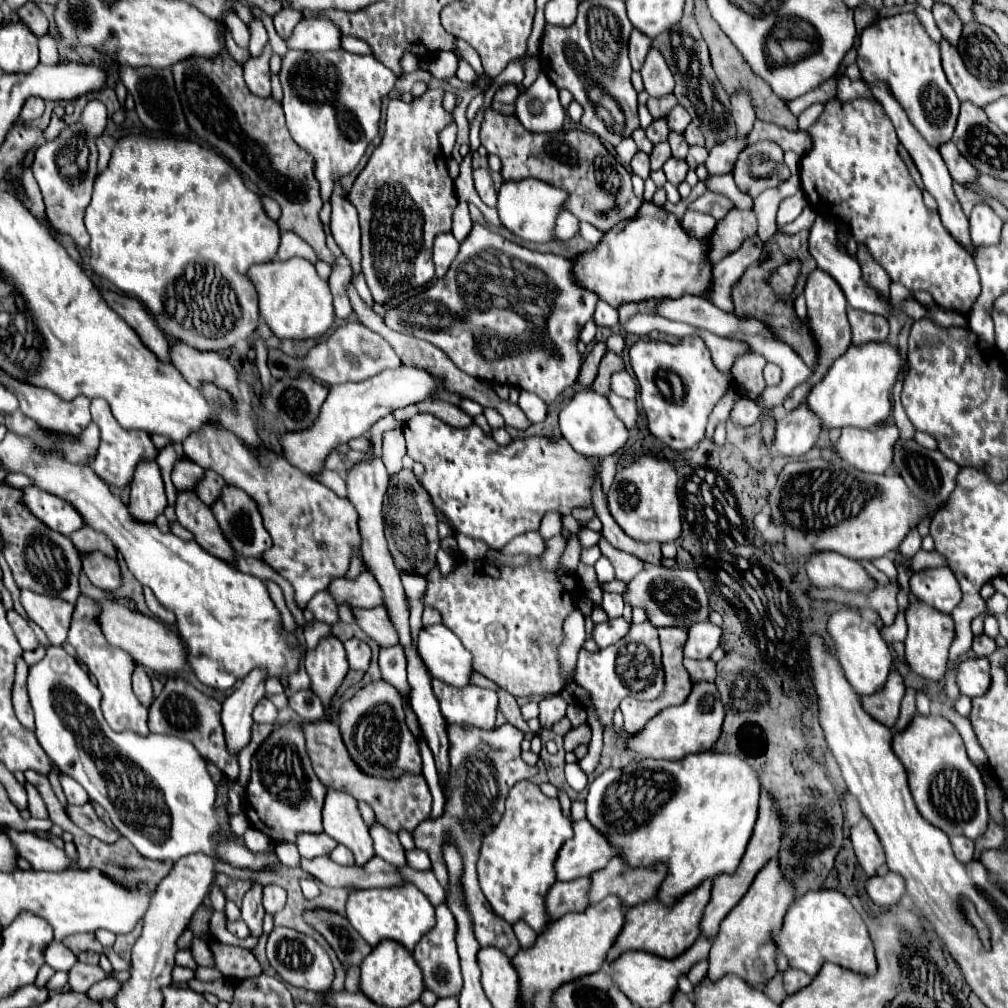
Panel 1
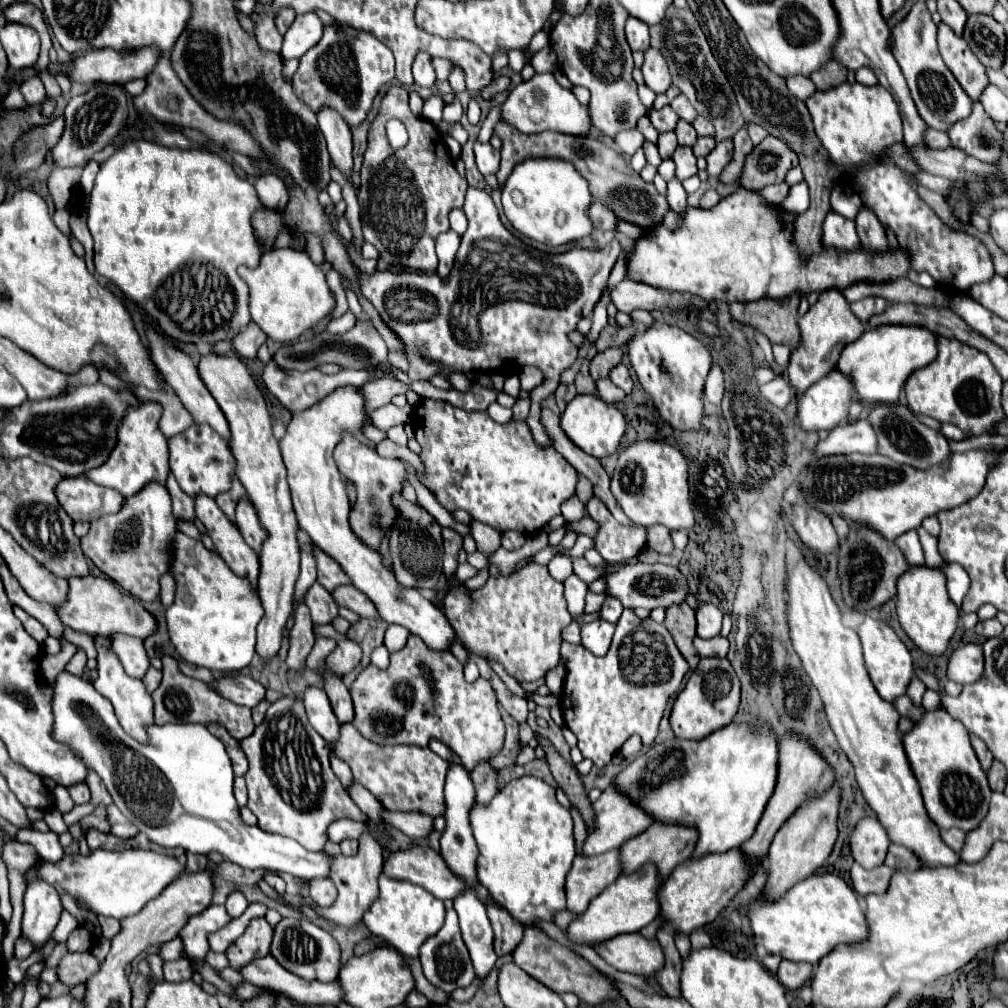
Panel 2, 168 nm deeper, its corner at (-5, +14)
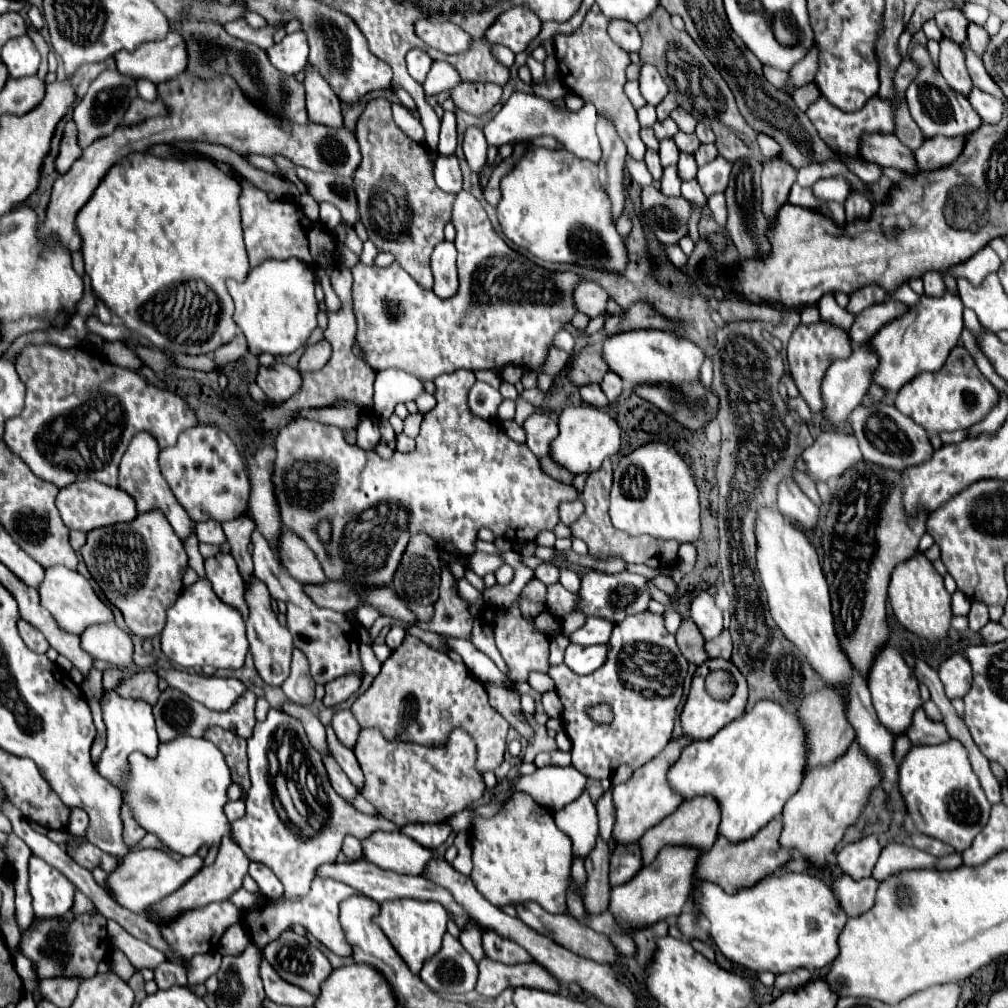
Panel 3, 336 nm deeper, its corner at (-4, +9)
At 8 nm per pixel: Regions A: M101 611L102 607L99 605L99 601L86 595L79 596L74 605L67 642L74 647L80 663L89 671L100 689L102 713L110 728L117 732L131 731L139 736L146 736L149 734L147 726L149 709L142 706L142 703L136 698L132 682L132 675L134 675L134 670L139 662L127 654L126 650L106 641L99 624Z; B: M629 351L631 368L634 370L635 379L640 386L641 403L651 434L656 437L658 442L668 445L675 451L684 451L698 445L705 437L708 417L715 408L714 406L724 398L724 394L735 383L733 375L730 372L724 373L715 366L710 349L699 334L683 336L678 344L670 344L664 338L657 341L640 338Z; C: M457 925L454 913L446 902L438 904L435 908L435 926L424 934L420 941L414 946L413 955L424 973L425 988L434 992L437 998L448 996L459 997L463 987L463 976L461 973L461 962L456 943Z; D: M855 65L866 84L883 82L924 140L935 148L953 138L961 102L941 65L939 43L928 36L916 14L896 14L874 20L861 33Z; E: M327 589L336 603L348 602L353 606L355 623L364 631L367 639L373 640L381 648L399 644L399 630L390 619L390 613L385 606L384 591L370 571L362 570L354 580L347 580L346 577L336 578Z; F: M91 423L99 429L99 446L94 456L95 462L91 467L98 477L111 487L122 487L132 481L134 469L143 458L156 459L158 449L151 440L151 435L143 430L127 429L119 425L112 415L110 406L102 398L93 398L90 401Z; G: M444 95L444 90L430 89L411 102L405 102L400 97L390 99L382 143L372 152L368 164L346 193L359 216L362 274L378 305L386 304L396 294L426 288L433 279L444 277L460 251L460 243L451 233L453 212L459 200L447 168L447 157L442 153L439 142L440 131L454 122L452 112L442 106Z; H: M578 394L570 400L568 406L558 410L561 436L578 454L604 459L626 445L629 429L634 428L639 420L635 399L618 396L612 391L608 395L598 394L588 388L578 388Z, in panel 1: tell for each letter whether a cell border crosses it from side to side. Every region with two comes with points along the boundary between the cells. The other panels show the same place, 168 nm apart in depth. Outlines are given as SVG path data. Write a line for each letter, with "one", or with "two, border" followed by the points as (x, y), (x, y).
A: one
B: one
C: one
D: one
E: two, border (384, 605), (376, 605), (369, 608), (353, 608)
F: one
G: two, border (450, 232), (440, 232), (432, 241), (432, 263), (436, 277)
H: two, border (607, 395), (606, 398), (613, 411), (628, 429)

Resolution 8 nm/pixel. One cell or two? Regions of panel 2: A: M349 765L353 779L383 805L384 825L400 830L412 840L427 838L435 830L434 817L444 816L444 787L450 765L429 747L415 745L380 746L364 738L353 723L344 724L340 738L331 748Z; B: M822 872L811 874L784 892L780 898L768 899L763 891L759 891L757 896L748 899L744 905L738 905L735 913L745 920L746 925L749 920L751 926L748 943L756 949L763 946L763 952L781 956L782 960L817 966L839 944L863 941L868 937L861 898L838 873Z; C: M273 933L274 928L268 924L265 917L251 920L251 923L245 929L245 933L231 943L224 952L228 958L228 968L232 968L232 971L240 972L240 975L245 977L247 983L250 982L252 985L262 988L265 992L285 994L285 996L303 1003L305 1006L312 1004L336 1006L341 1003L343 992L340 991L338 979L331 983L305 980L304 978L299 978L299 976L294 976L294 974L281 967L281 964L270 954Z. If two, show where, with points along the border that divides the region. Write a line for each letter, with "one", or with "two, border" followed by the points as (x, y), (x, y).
A: two, border (384, 809), (418, 811), (433, 817)
B: one
C: two, border (269, 954), (253, 959), (239, 971)

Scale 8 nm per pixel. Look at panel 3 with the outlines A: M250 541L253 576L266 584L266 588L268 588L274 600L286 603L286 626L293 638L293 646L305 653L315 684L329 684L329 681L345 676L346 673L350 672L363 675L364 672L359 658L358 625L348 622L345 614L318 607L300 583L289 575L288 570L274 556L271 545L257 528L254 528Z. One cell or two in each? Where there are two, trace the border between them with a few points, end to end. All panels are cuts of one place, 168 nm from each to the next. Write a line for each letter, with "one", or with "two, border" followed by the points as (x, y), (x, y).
A: one

